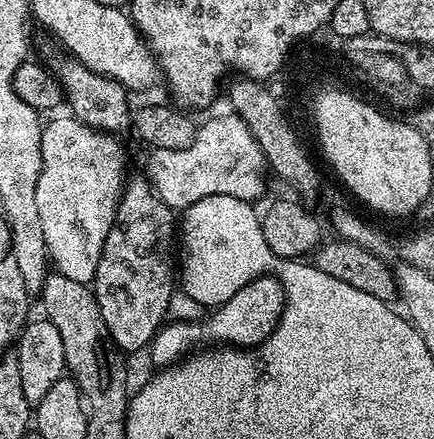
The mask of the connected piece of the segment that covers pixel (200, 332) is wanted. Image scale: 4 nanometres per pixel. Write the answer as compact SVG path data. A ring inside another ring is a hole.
M262 275L244 285L223 305L215 306L199 322L167 322L155 335L148 348L148 354L152 362L158 363L154 365L173 365L191 354L199 345L229 345L239 349L257 347L276 329L285 304L286 294L282 283L272 275Z

